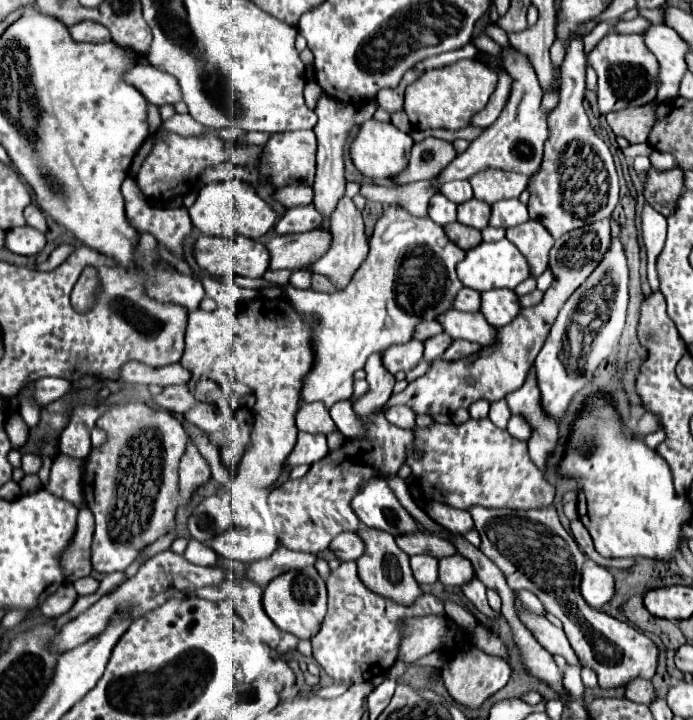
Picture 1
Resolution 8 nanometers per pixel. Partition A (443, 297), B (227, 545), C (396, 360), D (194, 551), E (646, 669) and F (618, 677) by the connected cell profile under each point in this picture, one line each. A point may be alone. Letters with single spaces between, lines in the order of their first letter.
A
B
C
D
E F

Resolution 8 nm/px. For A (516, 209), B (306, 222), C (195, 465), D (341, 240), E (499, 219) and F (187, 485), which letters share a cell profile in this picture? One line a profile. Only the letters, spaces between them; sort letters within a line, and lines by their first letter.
A E
B
C F
D

